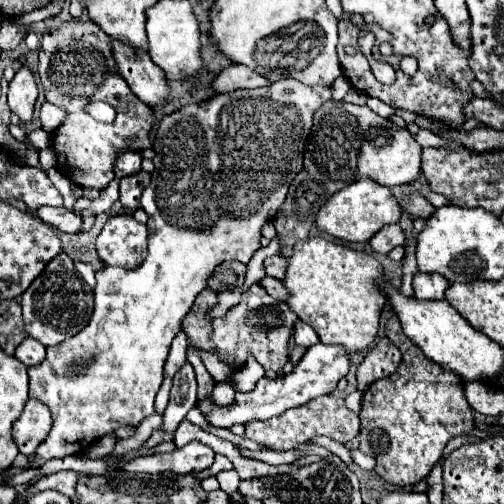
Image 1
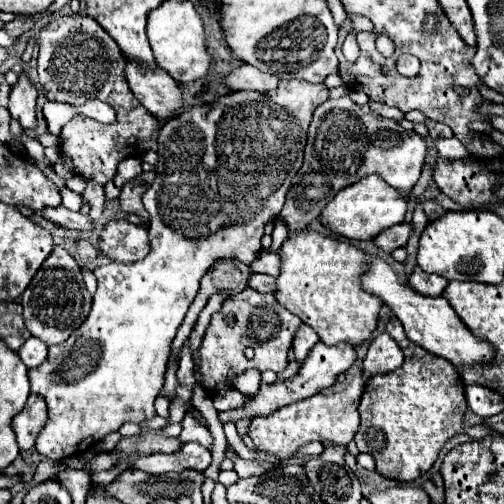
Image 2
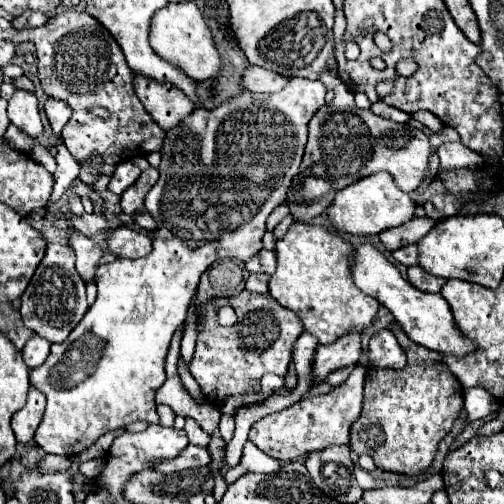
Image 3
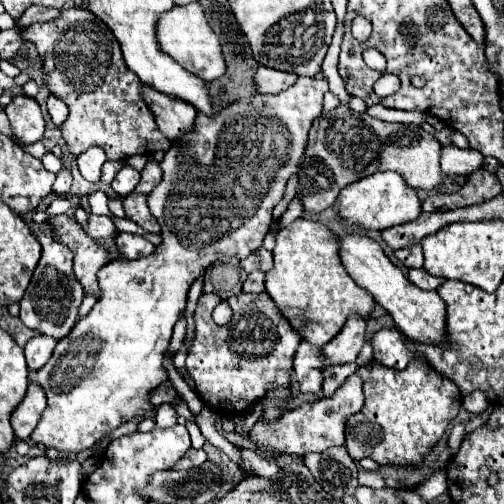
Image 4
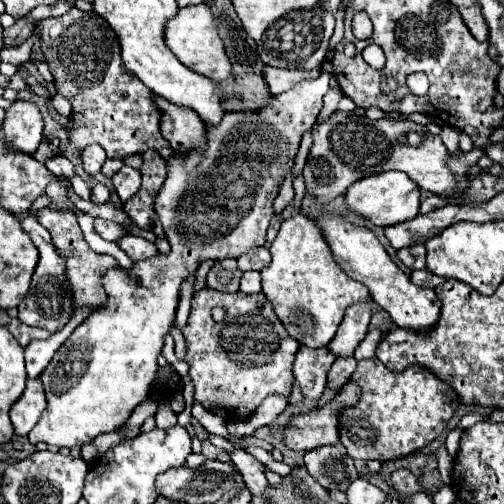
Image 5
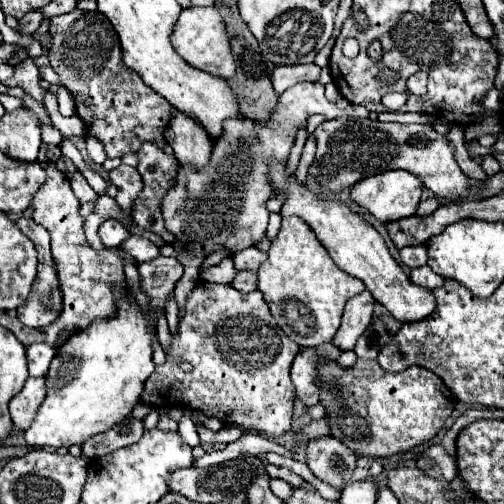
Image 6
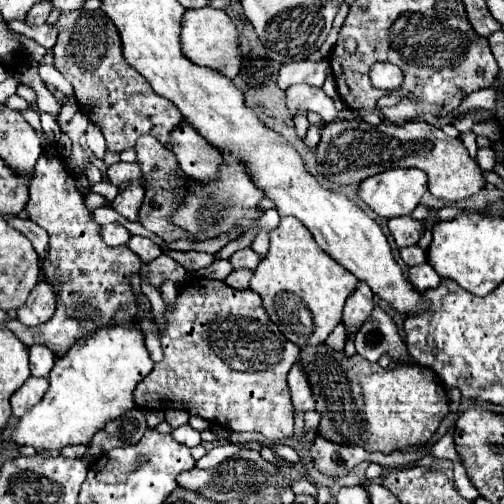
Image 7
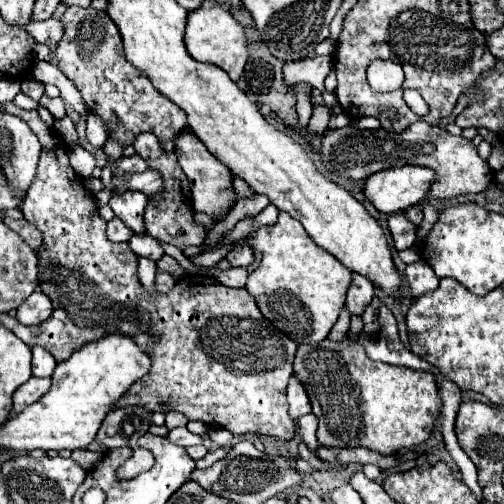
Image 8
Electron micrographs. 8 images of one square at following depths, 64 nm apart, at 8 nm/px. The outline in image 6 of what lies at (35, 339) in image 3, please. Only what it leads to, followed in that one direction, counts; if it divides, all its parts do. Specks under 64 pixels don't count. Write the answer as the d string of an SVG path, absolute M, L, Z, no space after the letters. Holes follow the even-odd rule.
M40 342L30 344L30 346L26 348L26 358L28 358L28 372L30 372L30 376L34 376L34 378L44 376L44 374L48 372L48 366L50 366L54 354L56 354L56 348L52 348L52 346L48 346L48 344L40 344Z

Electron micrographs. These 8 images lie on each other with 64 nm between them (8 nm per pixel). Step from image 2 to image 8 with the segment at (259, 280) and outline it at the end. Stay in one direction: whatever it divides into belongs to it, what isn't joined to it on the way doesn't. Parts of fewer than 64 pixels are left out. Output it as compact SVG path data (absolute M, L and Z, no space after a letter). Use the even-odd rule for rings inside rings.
M230 268L228 272L220 272L218 276L214 276L218 282L222 282L224 286L232 286L232 288L244 288L246 286L246 278L248 278L248 270L246 268Z

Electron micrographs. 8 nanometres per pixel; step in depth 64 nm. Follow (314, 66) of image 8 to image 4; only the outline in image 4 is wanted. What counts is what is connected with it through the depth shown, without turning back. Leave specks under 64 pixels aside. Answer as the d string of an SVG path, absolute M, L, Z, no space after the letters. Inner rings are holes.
M258 66L254 84L260 94L278 94L278 92L290 88L296 82L296 78L298 76L290 74L290 72L280 72L280 70L272 70L266 66Z

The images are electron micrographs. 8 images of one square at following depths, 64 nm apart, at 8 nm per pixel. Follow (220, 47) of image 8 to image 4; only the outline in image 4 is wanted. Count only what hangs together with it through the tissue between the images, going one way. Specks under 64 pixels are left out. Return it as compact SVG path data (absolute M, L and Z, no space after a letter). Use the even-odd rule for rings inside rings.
M192 2L186 6L174 6L172 10L164 12L158 20L156 42L160 44L160 50L164 54L172 56L184 70L188 70L190 74L194 74L206 82L212 82L212 80L224 76L224 72L226 72L218 36L208 26L198 2Z

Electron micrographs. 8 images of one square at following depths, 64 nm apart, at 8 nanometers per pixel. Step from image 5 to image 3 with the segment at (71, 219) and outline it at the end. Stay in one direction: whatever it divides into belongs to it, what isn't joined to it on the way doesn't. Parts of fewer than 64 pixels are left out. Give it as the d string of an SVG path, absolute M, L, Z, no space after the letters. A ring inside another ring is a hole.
M74 232L70 236L70 246L76 252L76 270L86 282L94 280L94 272L98 266L98 260L102 258L102 248L88 236Z

